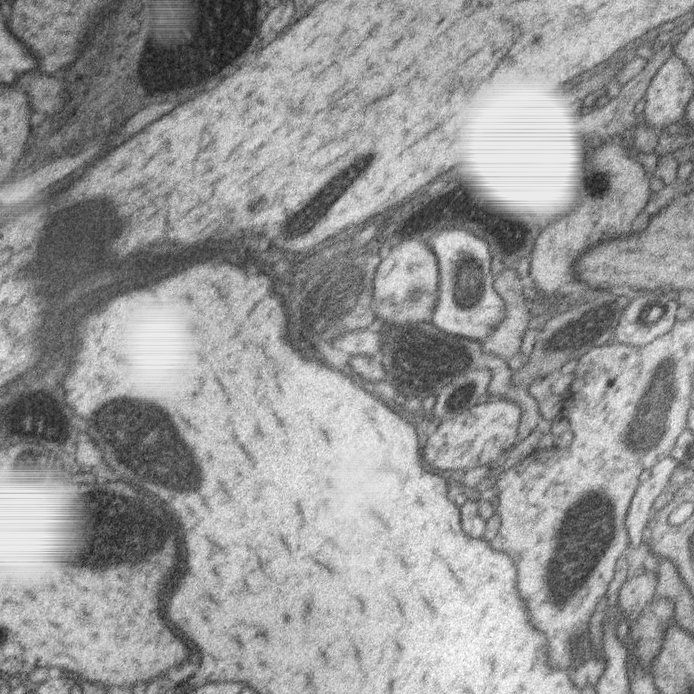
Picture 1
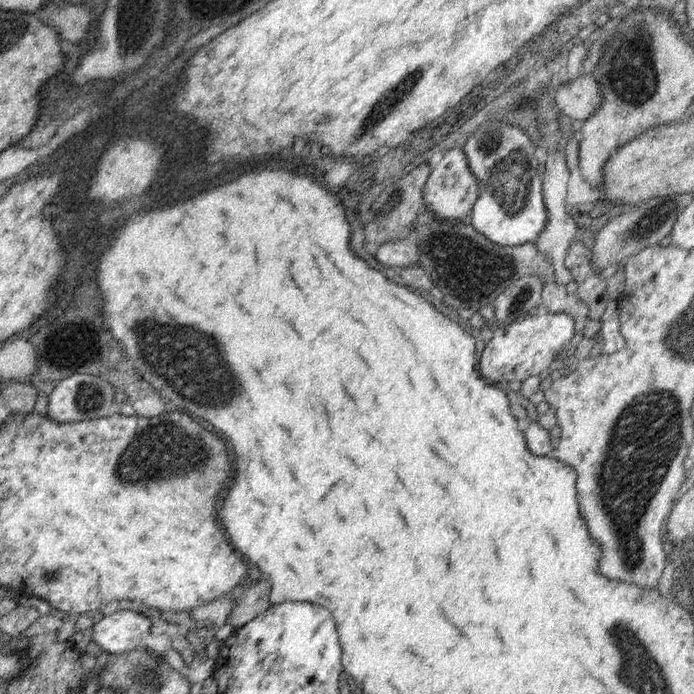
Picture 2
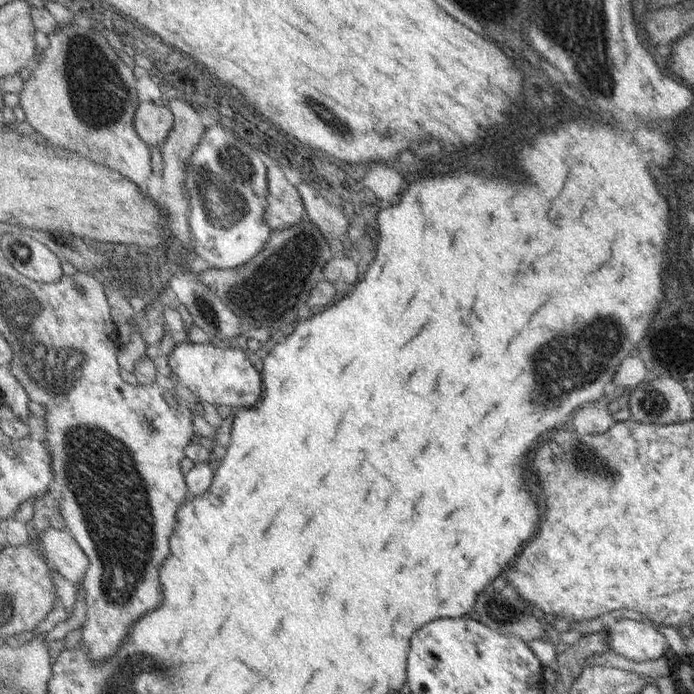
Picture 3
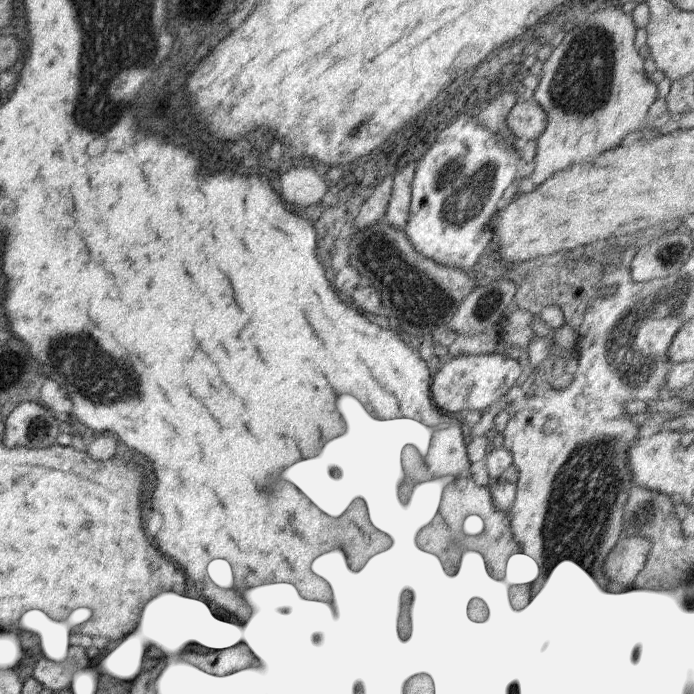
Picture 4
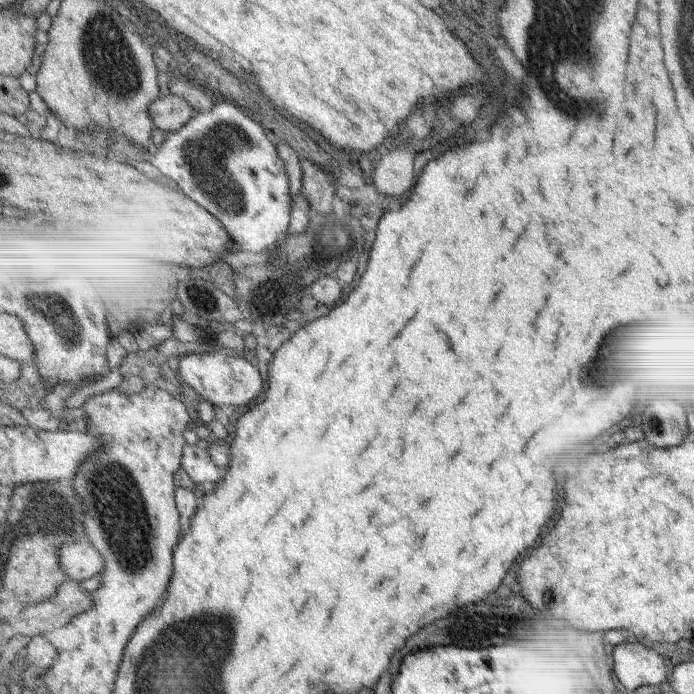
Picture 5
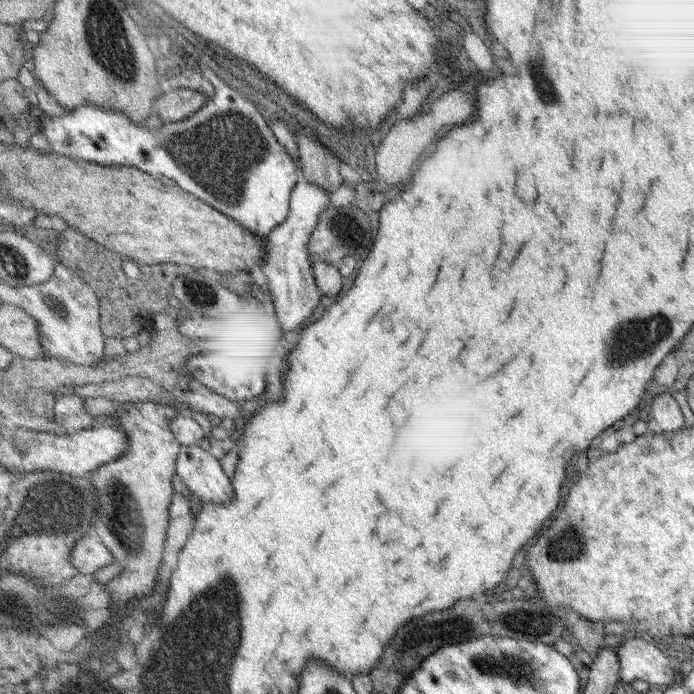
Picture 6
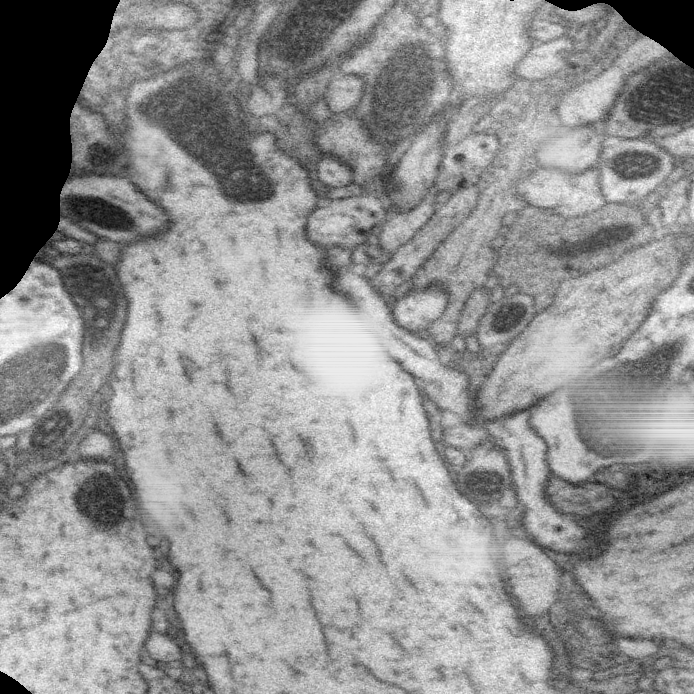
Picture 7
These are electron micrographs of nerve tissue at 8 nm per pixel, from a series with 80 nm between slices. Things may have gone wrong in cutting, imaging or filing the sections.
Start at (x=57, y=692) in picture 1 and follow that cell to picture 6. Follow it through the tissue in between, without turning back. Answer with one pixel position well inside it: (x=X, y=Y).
(x=639, y=658)

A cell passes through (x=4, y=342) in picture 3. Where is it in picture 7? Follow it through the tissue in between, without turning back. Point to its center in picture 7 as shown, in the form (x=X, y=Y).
(x=576, y=151)

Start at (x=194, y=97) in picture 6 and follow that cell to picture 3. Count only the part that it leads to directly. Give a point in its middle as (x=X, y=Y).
(x=156, y=123)

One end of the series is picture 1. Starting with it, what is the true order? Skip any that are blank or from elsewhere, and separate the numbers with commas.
1, 2, 3, 4, 5, 6, 7

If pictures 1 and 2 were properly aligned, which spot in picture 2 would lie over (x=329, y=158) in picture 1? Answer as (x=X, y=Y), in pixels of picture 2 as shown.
(x=371, y=78)

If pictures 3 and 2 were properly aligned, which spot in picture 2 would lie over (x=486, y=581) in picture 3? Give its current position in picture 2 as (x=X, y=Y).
(x=261, y=563)

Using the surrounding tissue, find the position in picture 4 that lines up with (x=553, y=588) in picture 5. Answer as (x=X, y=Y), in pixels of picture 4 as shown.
(x=140, y=588)

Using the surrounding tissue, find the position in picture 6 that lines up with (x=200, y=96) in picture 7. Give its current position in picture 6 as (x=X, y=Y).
(x=177, y=669)

